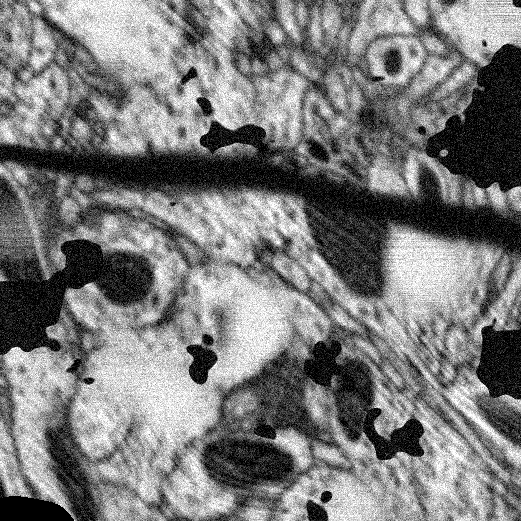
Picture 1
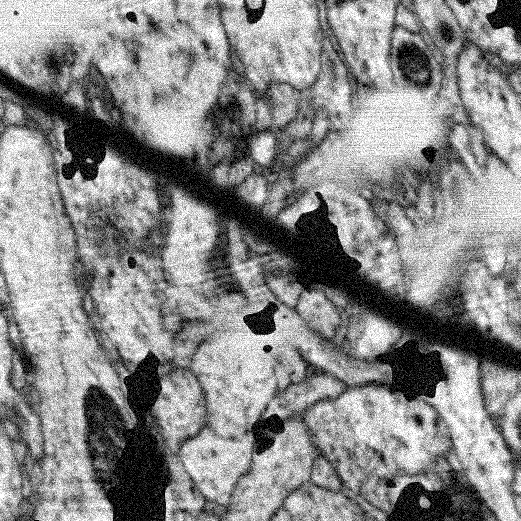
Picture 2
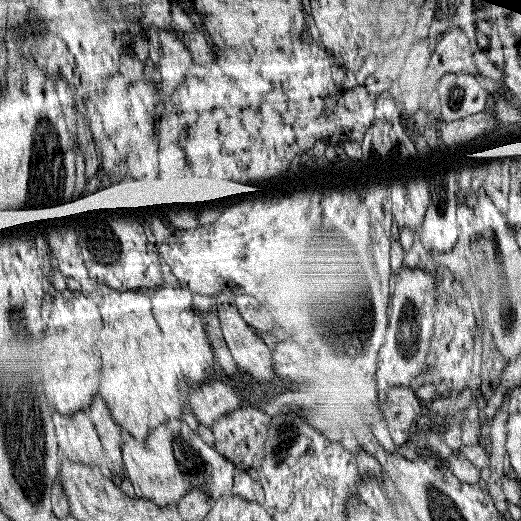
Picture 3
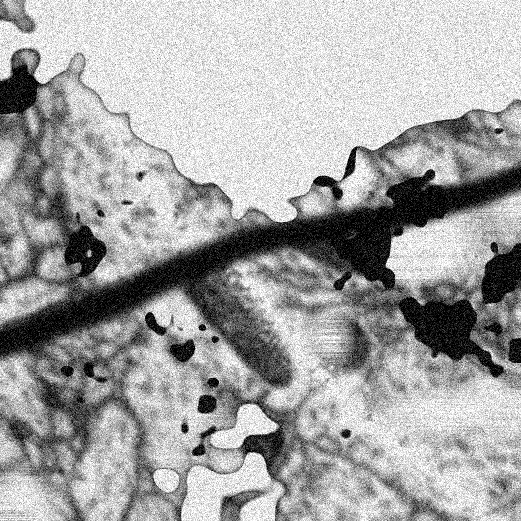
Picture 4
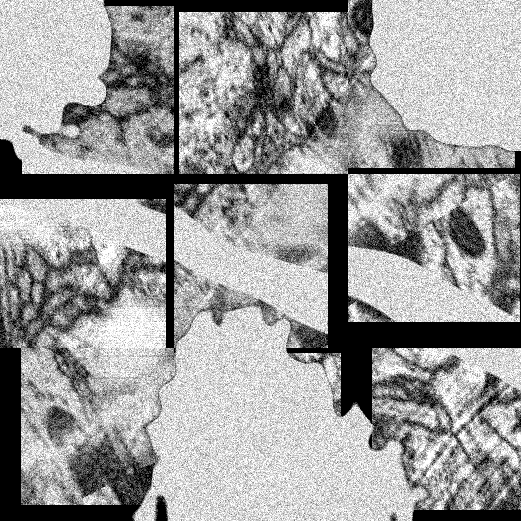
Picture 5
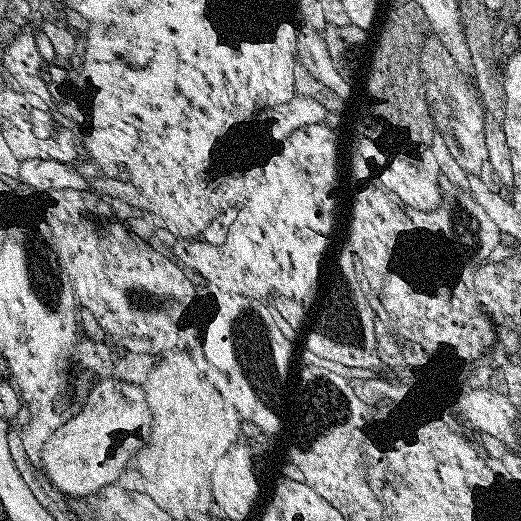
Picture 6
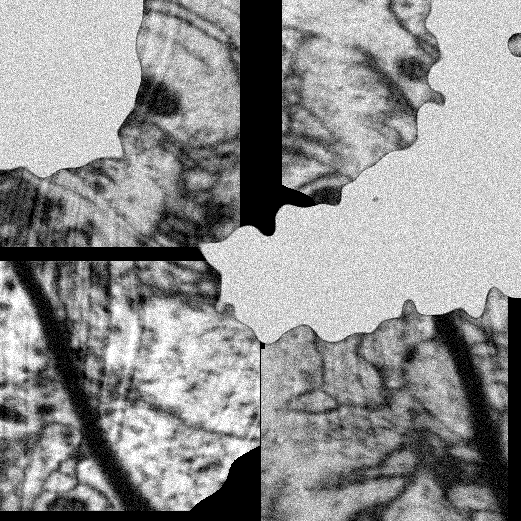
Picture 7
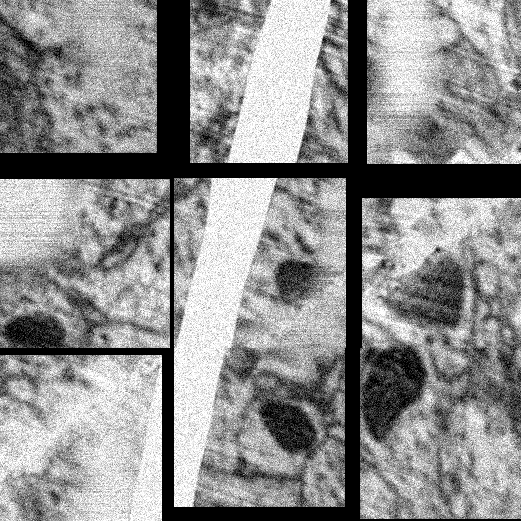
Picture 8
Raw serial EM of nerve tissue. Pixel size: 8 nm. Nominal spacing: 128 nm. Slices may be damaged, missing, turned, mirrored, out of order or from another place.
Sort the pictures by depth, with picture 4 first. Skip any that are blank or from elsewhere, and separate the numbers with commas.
4, 6, 8, 1, 3, 5, 7, 2

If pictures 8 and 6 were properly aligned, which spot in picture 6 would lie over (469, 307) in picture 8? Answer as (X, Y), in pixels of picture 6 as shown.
(377, 329)

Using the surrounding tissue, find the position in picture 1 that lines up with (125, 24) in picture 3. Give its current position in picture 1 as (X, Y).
(44, 127)

